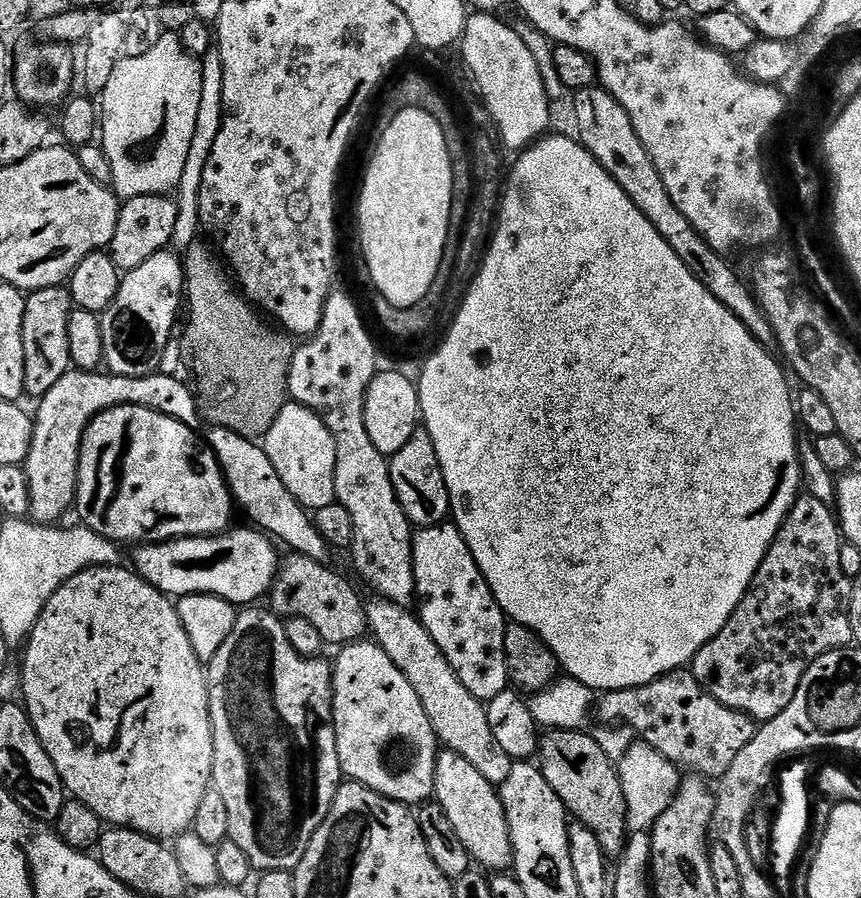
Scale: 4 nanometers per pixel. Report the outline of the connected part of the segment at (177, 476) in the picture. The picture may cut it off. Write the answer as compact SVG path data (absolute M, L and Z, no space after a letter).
M127 404L106 410L98 414L88 423L84 431L82 446L80 447L80 461L78 462L78 482L76 483L76 503L74 512L80 515L79 523L85 528L102 534L107 540L115 540L117 545L132 544L160 544L164 540L178 540L186 536L215 536L219 533L229 531L233 523L234 501L231 492L228 491L228 483L224 480L224 471L216 460L216 456L210 450L204 450L200 460L196 460L196 440L193 429L186 427L182 422L170 418L166 414L158 414L143 404Z

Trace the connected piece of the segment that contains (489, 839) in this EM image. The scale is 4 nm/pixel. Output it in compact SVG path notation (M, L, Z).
M444 750L437 755L434 800L446 810L458 839L466 845L466 850L481 869L493 868L493 873L500 874L512 868L512 843L497 785L486 782L462 754Z

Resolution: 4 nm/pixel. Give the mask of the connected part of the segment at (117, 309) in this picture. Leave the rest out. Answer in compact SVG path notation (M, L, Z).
M165 250L154 254L154 258L142 262L142 266L123 273L118 298L110 302L105 312L99 313L104 347L103 363L107 371L113 376L150 376L157 371L161 367L160 359L168 348L168 339L172 336L176 315L179 312L181 315L184 299L184 266L181 257L175 251Z

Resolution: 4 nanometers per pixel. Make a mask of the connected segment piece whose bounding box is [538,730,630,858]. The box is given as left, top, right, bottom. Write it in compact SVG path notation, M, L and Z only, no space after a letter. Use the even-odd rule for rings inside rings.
M584 730L545 731L538 749L538 767L546 782L550 782L550 790L562 798L569 817L594 832L594 838L598 838L598 846L602 846L605 856L619 857L630 835L626 799L617 765L606 758L606 750L598 746L595 735Z

